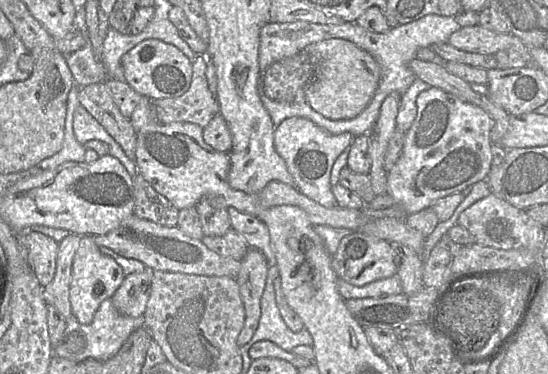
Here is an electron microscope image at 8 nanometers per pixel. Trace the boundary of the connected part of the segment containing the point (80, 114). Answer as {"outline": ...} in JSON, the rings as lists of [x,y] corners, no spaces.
{"outline":[[[81,105],[74,111],[73,132],[76,140],[82,145],[92,140],[105,143],[108,155],[118,159],[131,177],[138,174],[134,161],[128,158],[123,149]]]}

